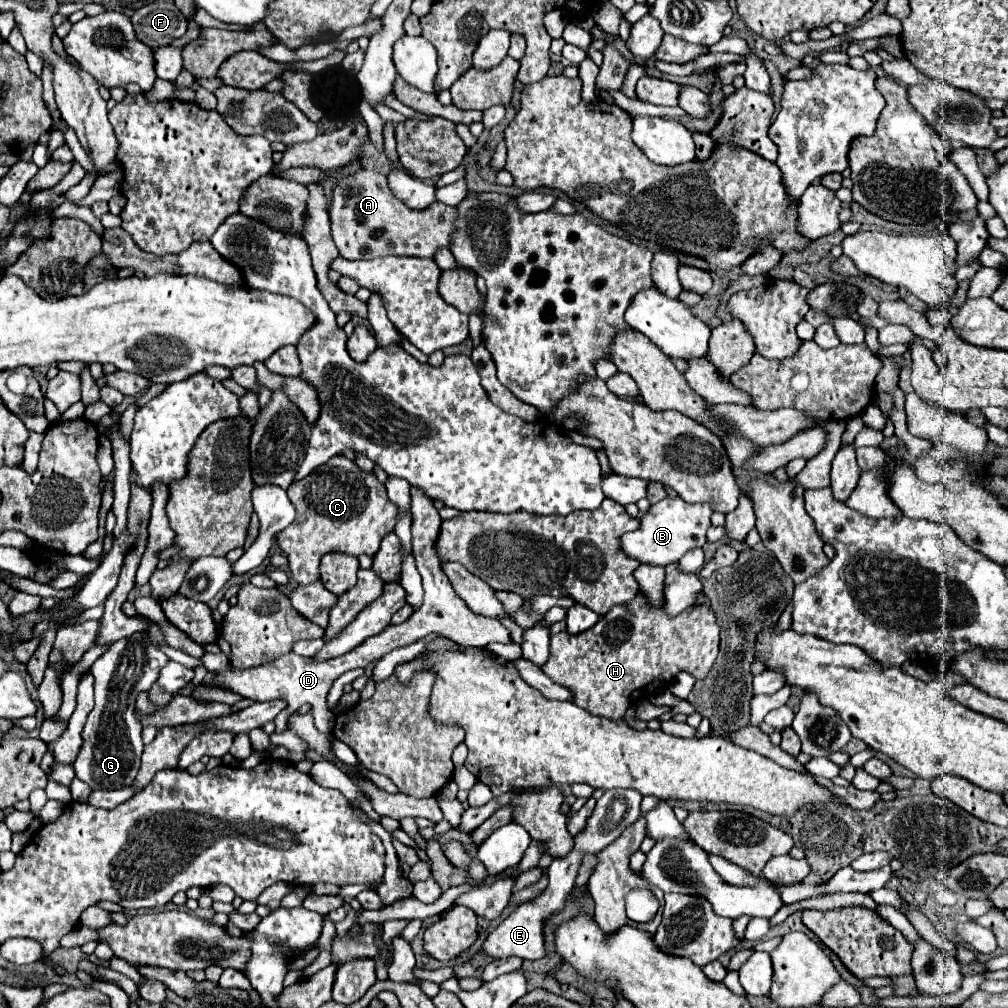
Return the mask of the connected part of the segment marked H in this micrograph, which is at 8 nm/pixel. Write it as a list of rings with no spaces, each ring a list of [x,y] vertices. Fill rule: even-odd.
[[[639,594],[629,606],[615,606],[611,612],[599,618],[599,622],[581,634],[559,632],[551,636],[551,654],[543,664],[543,672],[559,686],[571,692],[571,702],[583,710],[589,710],[593,716],[603,716],[609,720],[621,720],[631,704],[643,698],[647,692],[667,686],[681,670],[691,672],[695,678],[707,676],[711,664],[719,652],[719,626],[709,604],[691,606],[687,612],[681,612],[675,618],[665,616],[663,608],[649,608]]]

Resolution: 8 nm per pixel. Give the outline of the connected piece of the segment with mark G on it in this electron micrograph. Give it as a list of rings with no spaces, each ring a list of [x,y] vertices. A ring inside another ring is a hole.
[[[121,639],[111,644],[91,666],[91,674],[95,676],[95,708],[85,722],[83,746],[73,766],[77,778],[87,782],[93,790],[117,790],[135,780],[145,748],[141,738],[143,726],[135,718],[135,696],[149,690],[163,664],[169,662],[155,644],[127,644],[128,641]]]

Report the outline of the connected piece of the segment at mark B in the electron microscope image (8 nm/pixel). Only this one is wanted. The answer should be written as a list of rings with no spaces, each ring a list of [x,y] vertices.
[[[667,496],[641,516],[641,526],[637,530],[627,532],[619,538],[621,550],[641,564],[669,566],[673,562],[679,562],[685,552],[701,548],[707,542],[705,532],[711,526],[711,514],[713,510],[709,504],[689,504],[679,496]]]

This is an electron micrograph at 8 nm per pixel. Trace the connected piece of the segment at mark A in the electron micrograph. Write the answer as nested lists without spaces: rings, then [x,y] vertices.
[[[359,170],[353,176],[341,178],[333,190],[333,204],[331,204],[331,230],[335,236],[335,244],[339,254],[349,260],[373,260],[379,256],[421,256],[421,258],[435,258],[439,248],[451,248],[451,236],[457,232],[457,208],[447,206],[441,202],[433,202],[423,210],[407,208],[401,200],[397,200],[387,184],[387,178],[373,170]]]

